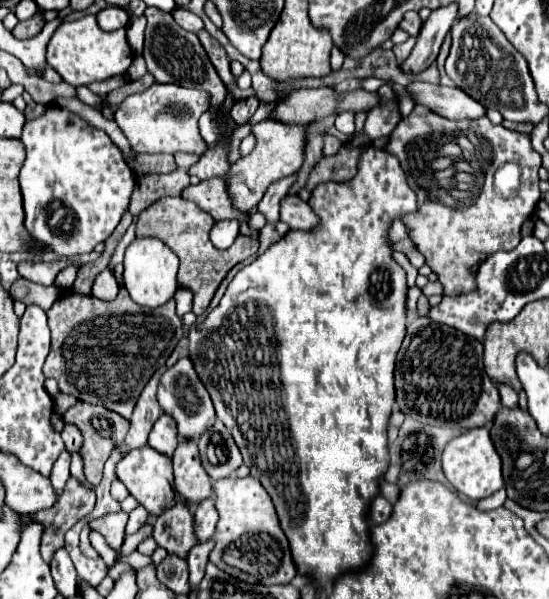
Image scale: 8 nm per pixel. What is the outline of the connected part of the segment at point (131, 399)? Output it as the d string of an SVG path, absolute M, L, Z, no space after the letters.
M122 263L115 266L113 274L120 284L114 301L64 291L46 311L52 347L44 363L44 375L56 379L62 393L92 405L102 405L130 419L144 385L156 369L164 367L178 341L184 337L184 325L176 315L174 301L156 309L132 303L124 286Z

